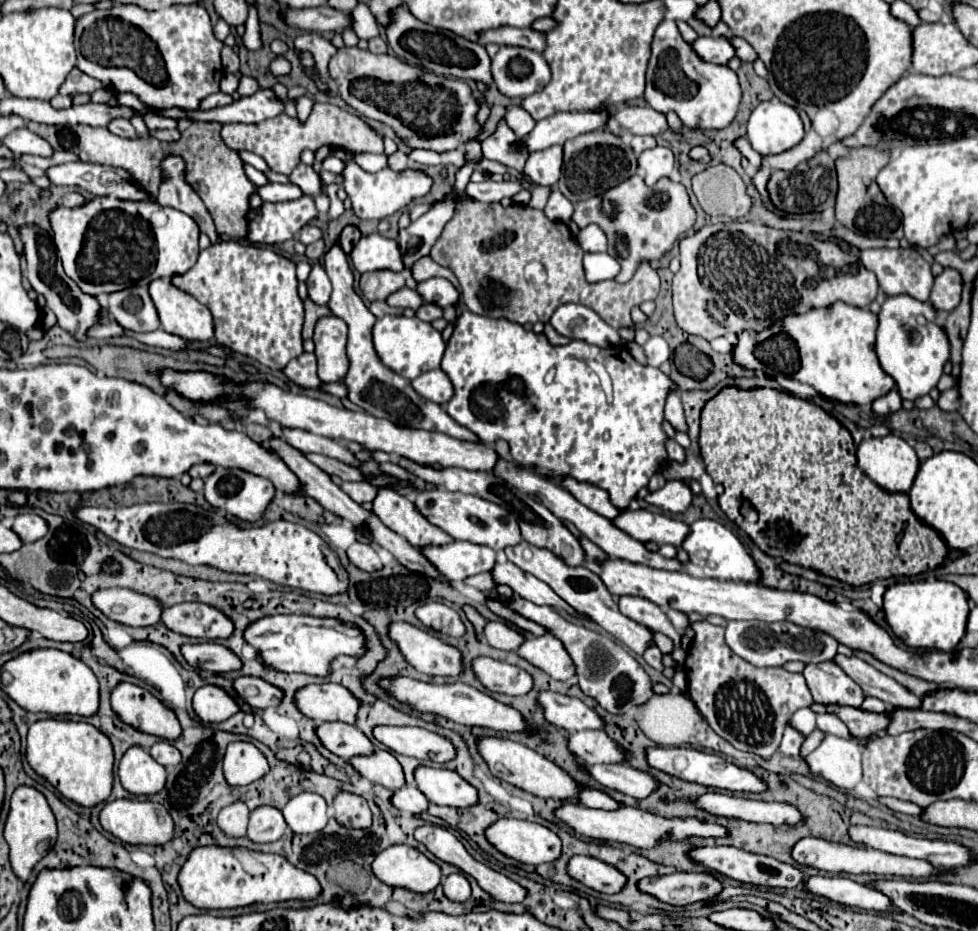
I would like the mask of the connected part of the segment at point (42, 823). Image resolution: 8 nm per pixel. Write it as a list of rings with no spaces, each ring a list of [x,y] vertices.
[[[20,786],[10,798],[10,812],[4,824],[4,838],[10,846],[10,862],[12,870],[20,880],[28,880],[34,864],[46,856],[46,852],[56,842],[56,820],[54,814],[44,798],[42,792],[38,792],[32,786]]]

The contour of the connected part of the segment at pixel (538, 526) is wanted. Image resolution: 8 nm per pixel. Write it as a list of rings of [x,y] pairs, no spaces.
[[[400,458],[398,466],[406,468],[408,472],[412,472],[418,480],[432,484],[436,488],[444,488],[450,492],[464,492],[464,494],[474,494],[480,496],[484,500],[492,500],[504,508],[508,508],[512,512],[512,516],[516,516],[520,530],[522,530],[522,538],[526,542],[530,542],[532,546],[538,548],[548,548],[550,552],[554,552],[558,558],[562,558],[568,566],[580,566],[584,560],[584,550],[578,544],[578,538],[574,538],[560,522],[560,518],[556,518],[548,508],[544,508],[540,502],[536,502],[534,498],[530,498],[528,494],[520,492],[518,488],[510,486],[506,480],[500,480],[500,476],[492,474],[492,472],[470,472],[464,468],[432,468],[432,466],[422,466],[416,464],[414,460],[408,458]]]

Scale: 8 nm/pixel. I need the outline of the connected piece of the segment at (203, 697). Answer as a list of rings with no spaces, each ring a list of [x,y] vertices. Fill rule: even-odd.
[[[206,684],[206,686],[198,688],[194,694],[194,712],[198,714],[198,718],[204,724],[222,722],[222,720],[230,718],[232,714],[236,714],[238,710],[240,710],[240,706],[236,704],[236,700],[220,686]]]

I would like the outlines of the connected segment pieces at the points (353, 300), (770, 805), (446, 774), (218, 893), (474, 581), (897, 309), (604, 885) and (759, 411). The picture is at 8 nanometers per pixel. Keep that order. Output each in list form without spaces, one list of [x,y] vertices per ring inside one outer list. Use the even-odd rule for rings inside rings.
[[[334,246],[324,260],[324,268],[330,276],[330,282],[334,286],[328,308],[332,310],[334,316],[342,318],[348,324],[348,358],[350,358],[350,370],[346,374],[344,384],[348,386],[348,398],[358,404],[360,408],[364,408],[368,414],[376,416],[376,418],[388,418],[398,426],[410,426],[410,428],[422,428],[422,430],[438,430],[444,432],[452,438],[460,438],[460,440],[472,440],[476,442],[478,438],[468,432],[468,428],[456,424],[448,412],[442,410],[440,404],[428,404],[422,396],[418,396],[418,392],[412,388],[412,384],[408,380],[404,380],[404,376],[398,376],[396,372],[392,372],[390,368],[384,368],[384,364],[380,364],[380,358],[376,356],[374,344],[372,344],[372,324],[376,324],[376,316],[366,308],[366,304],[362,302],[362,298],[354,292],[354,276],[352,276],[352,268],[348,262],[348,256],[342,252],[340,246]]]
[[[708,792],[696,800],[698,808],[708,810],[714,816],[726,818],[742,818],[748,822],[768,822],[768,824],[788,824],[802,826],[804,816],[800,816],[798,808],[780,802],[764,802],[750,798],[736,798],[728,794]]]
[[[420,766],[416,768],[414,776],[422,794],[434,804],[452,808],[470,808],[478,800],[476,788],[452,770]]]
[[[218,844],[194,848],[180,868],[178,884],[184,898],[202,910],[212,908],[240,908],[256,902],[284,902],[284,900],[314,900],[320,894],[318,880],[288,864],[280,854],[254,852],[248,848],[220,848]]]
[[[492,572],[476,574],[476,576],[468,578],[468,580],[466,580],[466,584],[468,584],[468,586],[474,586],[474,588],[478,588],[478,590],[484,590],[484,592],[488,592],[488,590],[492,590],[492,588],[496,586],[496,584],[494,584],[494,580],[492,580]]]
[[[888,296],[878,312],[876,330],[876,354],[880,366],[886,374],[896,380],[900,396],[904,400],[918,400],[936,388],[940,376],[944,374],[944,364],[950,360],[950,344],[942,326],[934,324],[936,308],[932,302],[912,300],[912,296]],[[918,316],[924,316],[930,326],[918,326]]]
[[[572,856],[568,862],[568,874],[604,894],[616,894],[628,882],[618,868],[590,856]]]
[[[724,388],[716,398],[712,398],[710,402],[706,402],[704,410],[702,410],[702,430],[700,430],[700,454],[702,454],[702,460],[704,460],[704,466],[706,466],[706,472],[710,474],[710,478],[716,482],[716,484],[722,484],[724,486],[724,492],[718,496],[718,502],[720,502],[720,508],[724,510],[724,514],[736,522],[750,538],[752,542],[762,550],[766,552],[768,556],[774,556],[774,558],[784,558],[786,562],[792,562],[792,564],[800,564],[800,566],[806,566],[806,568],[814,568],[830,578],[836,578],[836,580],[842,580],[850,586],[864,586],[872,580],[880,580],[880,578],[892,578],[892,576],[916,576],[916,574],[922,574],[922,572],[928,572],[928,570],[934,570],[938,566],[944,564],[946,556],[948,556],[948,546],[944,542],[944,538],[932,528],[928,526],[926,522],[922,522],[910,508],[910,500],[908,500],[908,494],[902,494],[902,492],[888,492],[888,490],[882,490],[878,484],[874,484],[856,464],[856,446],[854,446],[854,440],[850,436],[850,432],[832,416],[828,416],[820,406],[808,402],[808,400],[800,400],[800,398],[794,398],[790,394],[782,394],[782,392],[776,392],[776,390],[770,390],[770,388],[756,388],[756,390],[740,390],[740,388]],[[744,498],[752,504],[752,508],[758,512],[758,522],[756,524],[750,524],[744,520],[740,508],[742,508],[742,502]]]

